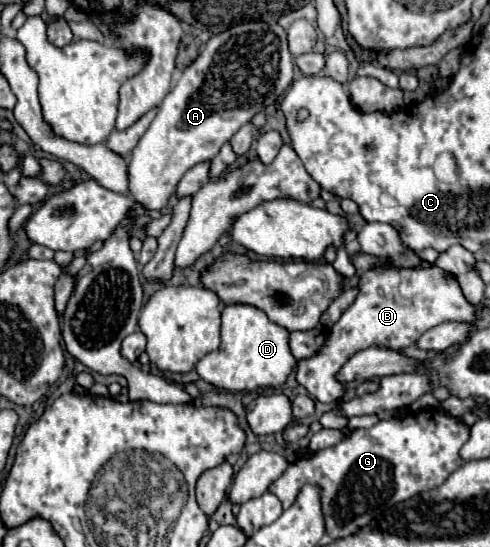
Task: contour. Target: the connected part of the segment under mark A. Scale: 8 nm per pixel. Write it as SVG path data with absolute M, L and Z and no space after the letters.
M246 22L228 28L218 36L212 36L204 44L198 58L178 76L176 86L162 100L150 128L144 132L144 136L132 150L132 158L128 162L130 198L144 210L166 208L176 184L186 170L200 162L212 160L220 152L220 148L236 134L236 130L250 122L254 114L278 100L278 96L292 84L292 68L294 64L286 44L284 28L276 22L262 22L262 26L260 22Z

